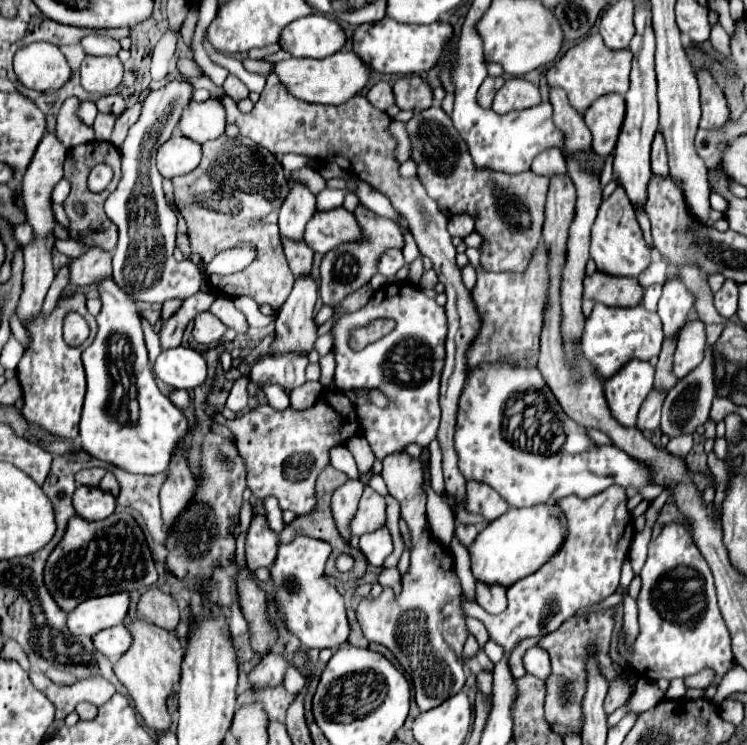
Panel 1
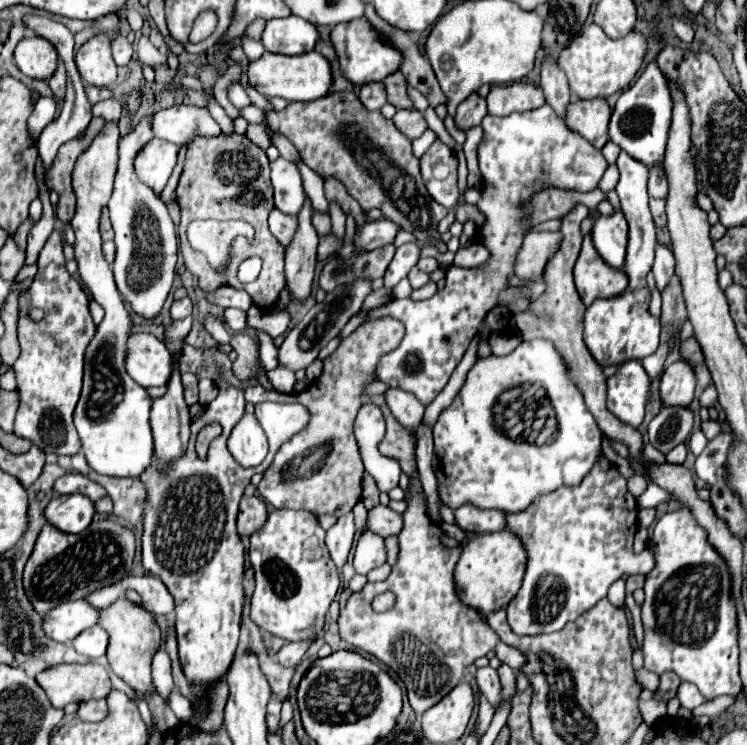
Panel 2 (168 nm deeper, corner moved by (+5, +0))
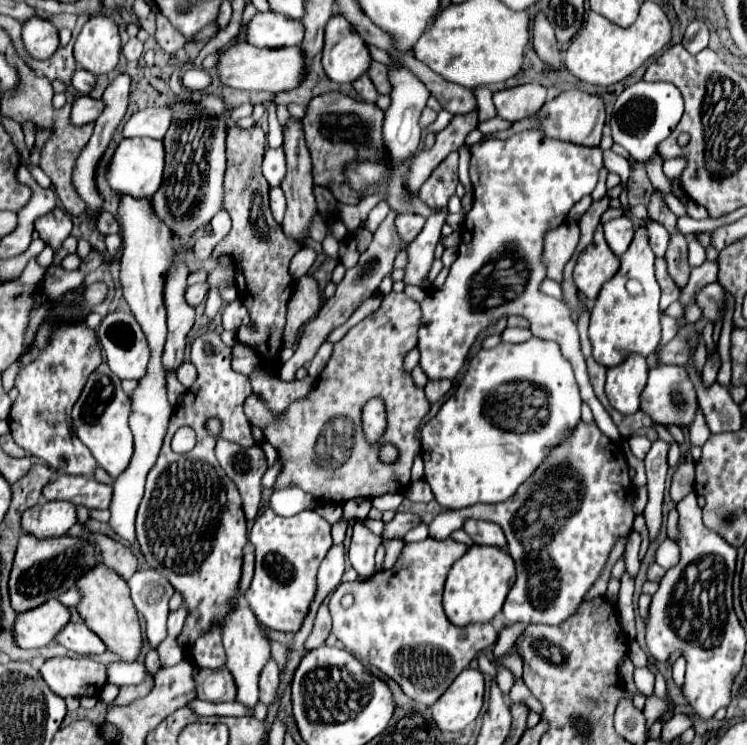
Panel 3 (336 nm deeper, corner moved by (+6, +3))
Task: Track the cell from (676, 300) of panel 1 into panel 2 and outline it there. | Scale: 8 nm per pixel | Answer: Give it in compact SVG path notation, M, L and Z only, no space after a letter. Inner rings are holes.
M658 245L656 247L656 261L654 261L652 273L656 277L658 291L662 291L668 285L670 277L674 275L674 255L672 255L668 245Z

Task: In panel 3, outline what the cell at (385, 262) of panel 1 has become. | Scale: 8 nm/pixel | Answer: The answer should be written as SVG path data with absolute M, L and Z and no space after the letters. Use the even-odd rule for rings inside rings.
M439 212L437 216L431 216L423 230L417 234L417 238L413 242L407 244L407 266L405 266L405 276L403 282L405 284L419 284L433 262L433 252L435 252L435 244L441 238L441 226L445 224L447 212Z

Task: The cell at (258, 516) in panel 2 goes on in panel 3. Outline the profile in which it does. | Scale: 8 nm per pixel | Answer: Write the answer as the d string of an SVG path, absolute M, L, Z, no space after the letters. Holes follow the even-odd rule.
M217 440L215 448L221 468L233 478L243 500L243 512L247 520L255 520L261 500L261 476L267 470L267 460L261 448L243 448L239 444Z

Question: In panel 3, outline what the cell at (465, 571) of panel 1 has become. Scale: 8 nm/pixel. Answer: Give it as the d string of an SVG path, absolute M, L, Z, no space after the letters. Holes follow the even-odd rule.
M427 382L427 386L425 386L427 402L429 402L431 406L437 404L449 390L451 390L451 382Z

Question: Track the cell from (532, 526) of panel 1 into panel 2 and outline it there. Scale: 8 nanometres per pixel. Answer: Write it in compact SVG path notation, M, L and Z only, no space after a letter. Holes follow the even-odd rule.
M508 529L500 533L484 533L474 537L464 545L462 557L454 571L454 585L458 599L478 611L480 615L490 615L490 611L498 611L510 603L510 599L518 593L522 585L526 569L526 551L522 541Z

